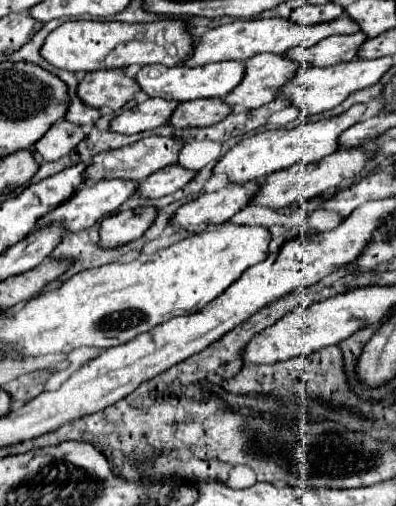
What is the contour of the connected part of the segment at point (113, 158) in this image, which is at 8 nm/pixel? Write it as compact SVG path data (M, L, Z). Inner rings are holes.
M144 137L132 145L126 145L116 151L104 151L94 155L90 167L86 169L86 181L100 181L100 179L134 179L142 181L148 175L160 171L162 167L168 167L178 161L178 155L186 143L180 139L168 139L168 137Z

